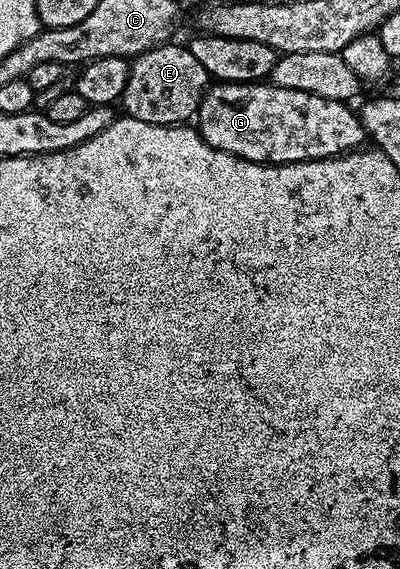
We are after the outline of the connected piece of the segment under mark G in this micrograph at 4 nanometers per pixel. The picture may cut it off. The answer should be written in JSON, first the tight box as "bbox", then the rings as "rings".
{"bbox":[197,82,367,164],"rings":[[[270,82],[212,83],[202,94],[197,113],[198,120],[197,131],[205,142],[209,142],[209,146],[258,164],[288,164],[303,160],[327,159],[358,149],[367,138],[359,117],[344,101],[321,98],[320,95],[311,94],[309,91],[279,87]]]}

